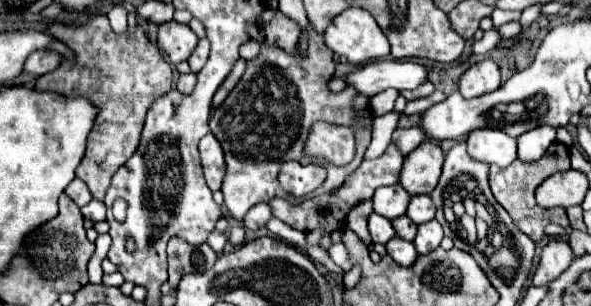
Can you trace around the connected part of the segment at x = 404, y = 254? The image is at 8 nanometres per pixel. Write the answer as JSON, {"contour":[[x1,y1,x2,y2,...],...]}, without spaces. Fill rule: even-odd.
{"contour":[[393,237,389,243,387,243,387,253,393,257,395,263,403,265,403,267,409,267,411,263,415,263,417,259,417,249,411,241,405,241,401,237]]}

